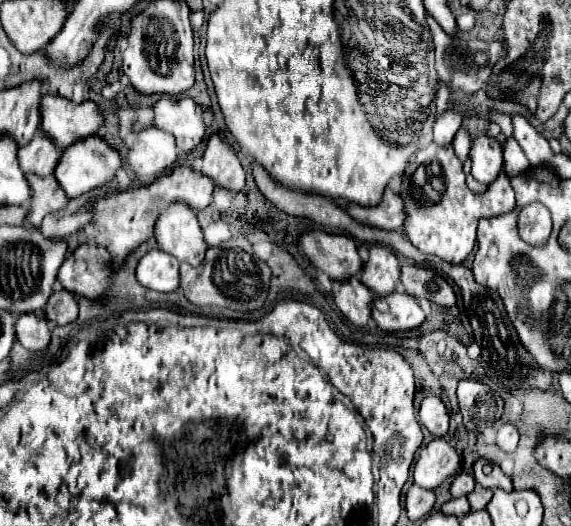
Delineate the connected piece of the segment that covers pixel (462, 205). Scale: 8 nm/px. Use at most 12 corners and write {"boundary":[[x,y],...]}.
{"boundary":[[430,143],[402,177],[414,247],[462,263],[482,217],[510,213],[505,173],[482,195],[452,145]]}

